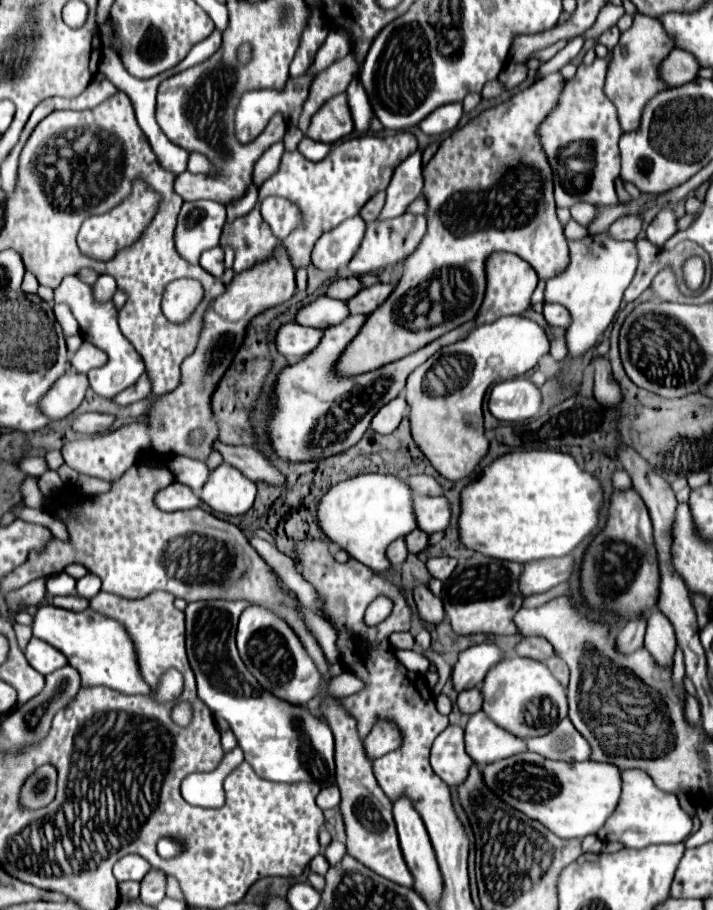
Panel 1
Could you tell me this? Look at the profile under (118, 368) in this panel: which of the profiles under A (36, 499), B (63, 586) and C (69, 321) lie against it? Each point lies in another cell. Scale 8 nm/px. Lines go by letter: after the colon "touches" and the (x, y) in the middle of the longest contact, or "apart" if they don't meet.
A: apart
B: apart
C: touches (71, 313)

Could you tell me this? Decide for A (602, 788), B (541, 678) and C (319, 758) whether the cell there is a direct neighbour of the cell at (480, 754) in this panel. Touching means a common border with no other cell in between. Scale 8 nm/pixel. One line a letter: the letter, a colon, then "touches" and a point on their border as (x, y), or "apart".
A: touches (503, 758)
B: touches (501, 727)
C: apart

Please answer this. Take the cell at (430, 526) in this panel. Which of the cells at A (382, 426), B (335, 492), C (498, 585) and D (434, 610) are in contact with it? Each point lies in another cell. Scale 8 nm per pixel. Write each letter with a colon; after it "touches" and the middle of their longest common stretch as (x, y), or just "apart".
A: apart
B: touches (412, 511)
C: apart
D: apart

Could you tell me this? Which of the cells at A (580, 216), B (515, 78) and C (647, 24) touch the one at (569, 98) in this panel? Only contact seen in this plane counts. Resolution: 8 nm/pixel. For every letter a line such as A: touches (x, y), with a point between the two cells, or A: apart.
A: touches (581, 201)
B: apart
C: touches (609, 98)

